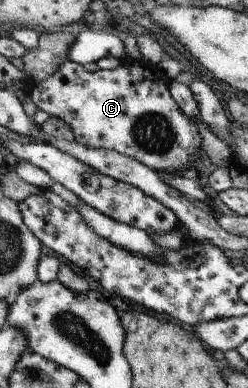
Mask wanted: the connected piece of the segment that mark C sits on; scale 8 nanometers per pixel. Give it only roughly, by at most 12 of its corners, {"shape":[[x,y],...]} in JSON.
{"shape":[[156,65],[29,83],[78,143],[157,173],[201,147]]}

